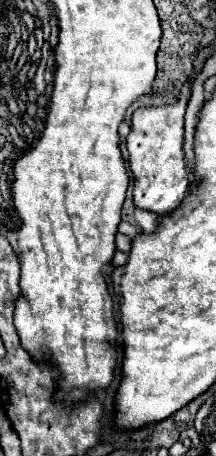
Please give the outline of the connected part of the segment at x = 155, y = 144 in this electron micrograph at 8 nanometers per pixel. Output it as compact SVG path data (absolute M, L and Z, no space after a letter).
M184 85L180 101L164 107L140 107L132 115L132 131L126 137L130 171L134 175L134 205L158 215L168 215L180 207L190 193L190 179L184 161L184 111L190 89Z

